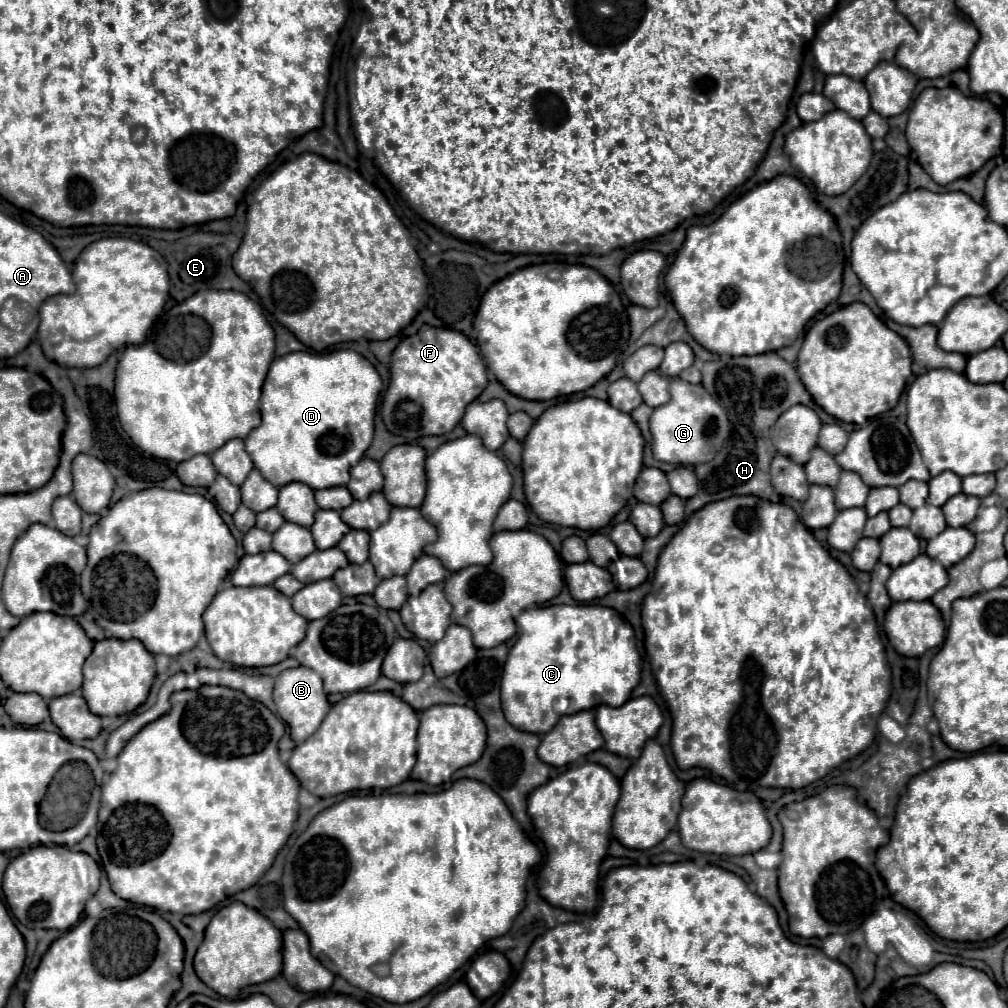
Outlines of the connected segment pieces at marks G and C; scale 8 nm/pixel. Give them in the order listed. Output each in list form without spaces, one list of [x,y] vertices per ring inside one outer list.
[[[674,378],[670,382],[670,402],[654,408],[654,414],[650,418],[650,432],[652,452],[656,460],[696,466],[710,462],[716,456],[730,434],[730,422],[722,406],[700,384],[694,386],[680,378]]]
[[[598,604],[538,606],[524,610],[516,624],[520,636],[504,664],[502,710],[518,730],[546,734],[556,726],[558,714],[592,710],[600,702],[622,706],[640,682],[634,630],[612,608]]]

